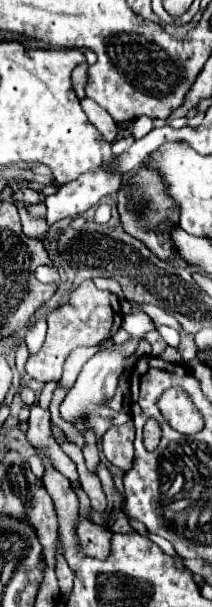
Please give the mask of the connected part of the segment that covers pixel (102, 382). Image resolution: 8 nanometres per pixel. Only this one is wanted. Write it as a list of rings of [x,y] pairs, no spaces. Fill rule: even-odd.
[[[128,314],[124,316],[124,324],[122,328],[132,334],[132,340],[126,342],[126,344],[120,344],[116,346],[112,352],[110,350],[104,350],[104,352],[98,352],[94,354],[82,368],[82,372],[78,374],[78,380],[74,384],[74,388],[66,394],[66,398],[62,400],[60,404],[60,416],[64,420],[70,420],[74,424],[82,424],[86,430],[92,430],[96,436],[104,436],[104,432],[112,426],[118,426],[118,424],[124,424],[131,419],[129,411],[125,408],[120,412],[116,412],[108,406],[108,402],[114,398],[116,394],[116,388],[118,388],[118,378],[122,374],[122,366],[124,366],[124,358],[128,356],[130,358],[130,364],[134,362],[134,350],[138,346],[138,342],[144,338],[146,332],[150,332],[154,328],[150,316],[146,314]]]

